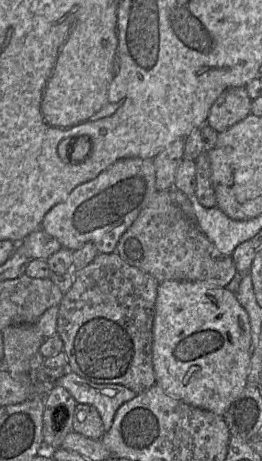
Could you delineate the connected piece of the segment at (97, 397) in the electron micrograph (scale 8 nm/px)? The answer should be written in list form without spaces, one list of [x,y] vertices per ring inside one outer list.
[[[68,370],[54,385],[64,387],[80,404],[94,406],[108,431],[118,408],[137,393],[120,384],[95,384]]]

